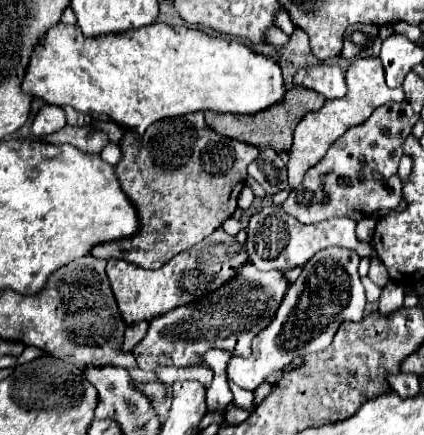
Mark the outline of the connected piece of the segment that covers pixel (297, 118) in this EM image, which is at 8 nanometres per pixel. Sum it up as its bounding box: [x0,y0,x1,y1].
[205,86,325,152]

